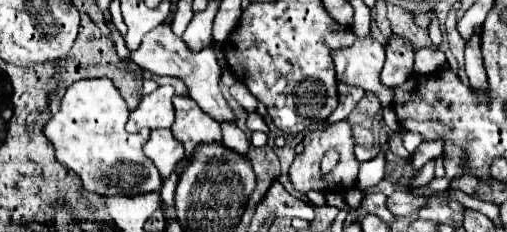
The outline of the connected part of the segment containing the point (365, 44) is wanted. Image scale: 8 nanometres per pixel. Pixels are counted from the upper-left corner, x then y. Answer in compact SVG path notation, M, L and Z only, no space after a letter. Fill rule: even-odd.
M371 36L357 38L351 48L333 52L337 80L363 90L373 90L385 106L393 102L393 92L387 90L381 80L381 68L385 64L385 48Z

